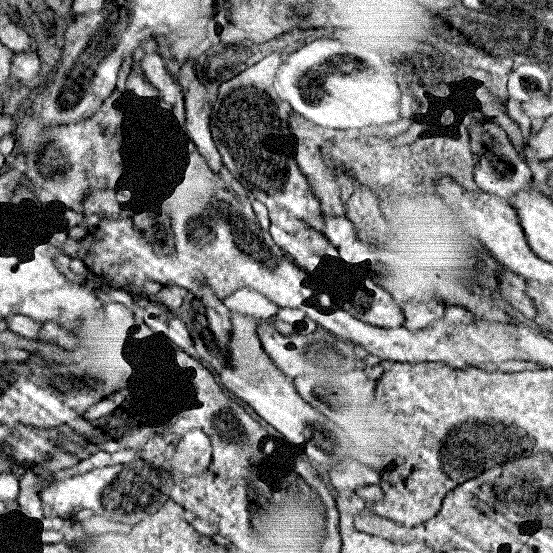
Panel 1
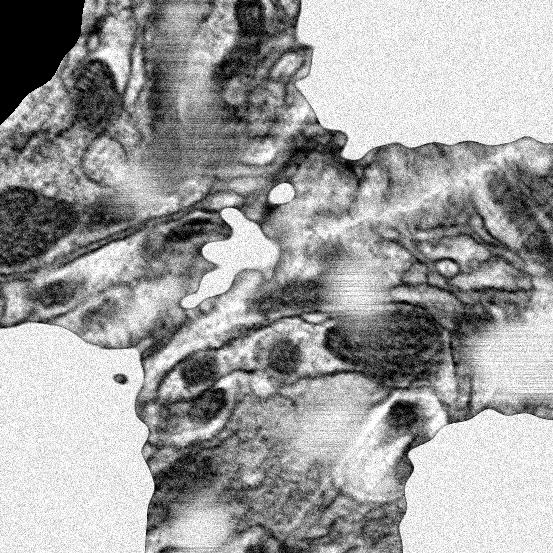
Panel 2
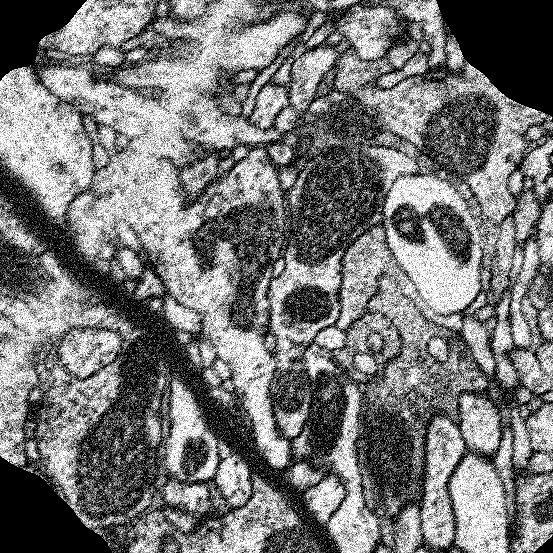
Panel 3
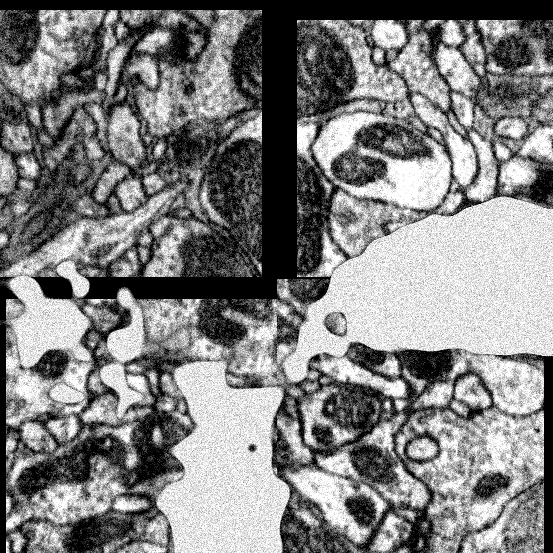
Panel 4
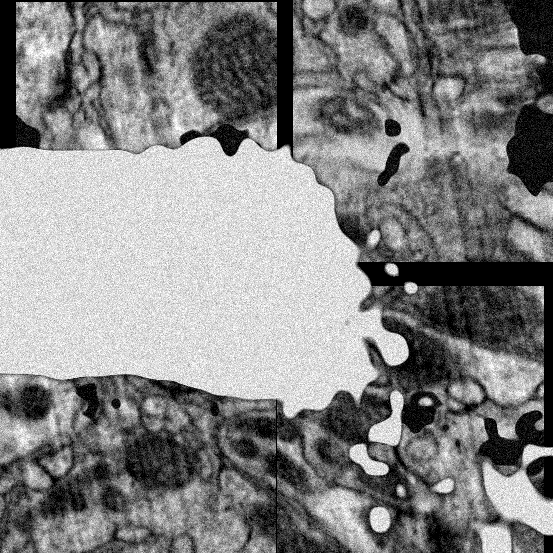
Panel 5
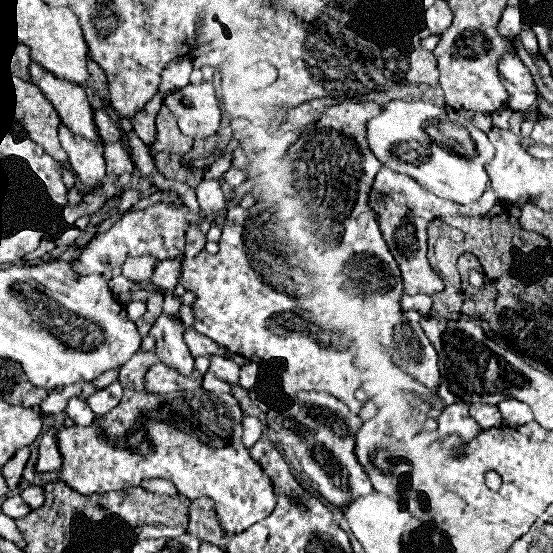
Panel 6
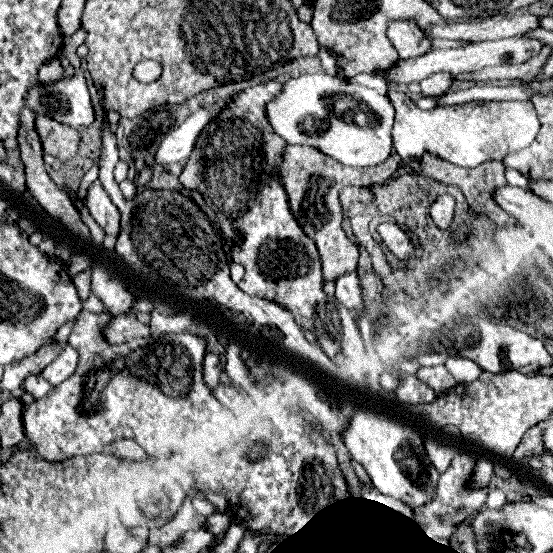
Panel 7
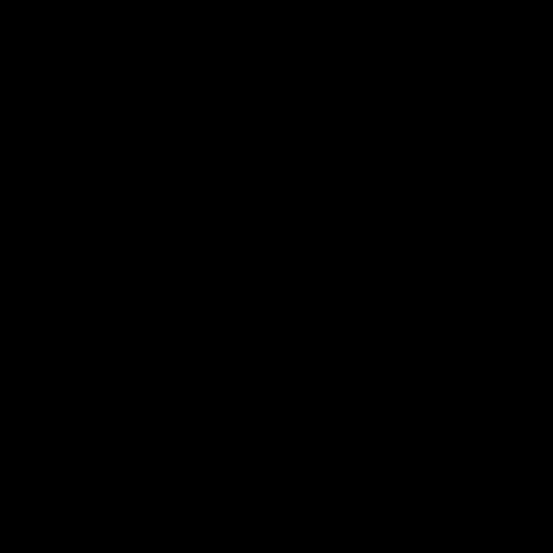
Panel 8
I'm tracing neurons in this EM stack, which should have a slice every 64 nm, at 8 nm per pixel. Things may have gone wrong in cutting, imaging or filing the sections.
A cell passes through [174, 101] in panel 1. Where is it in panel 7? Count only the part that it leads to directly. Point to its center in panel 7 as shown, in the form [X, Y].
[68, 100]

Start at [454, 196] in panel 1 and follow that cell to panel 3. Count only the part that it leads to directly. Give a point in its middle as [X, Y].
[444, 448]

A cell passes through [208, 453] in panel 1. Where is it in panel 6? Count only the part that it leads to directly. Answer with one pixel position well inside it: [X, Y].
[195, 438]

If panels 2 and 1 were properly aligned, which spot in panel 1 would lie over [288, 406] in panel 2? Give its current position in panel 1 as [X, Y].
[354, 201]

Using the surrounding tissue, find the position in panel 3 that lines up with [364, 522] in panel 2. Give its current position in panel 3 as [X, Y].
[488, 292]

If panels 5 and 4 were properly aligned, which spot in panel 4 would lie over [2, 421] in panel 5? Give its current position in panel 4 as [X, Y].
[15, 381]

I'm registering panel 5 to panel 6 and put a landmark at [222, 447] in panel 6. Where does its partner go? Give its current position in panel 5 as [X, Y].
[186, 484]

